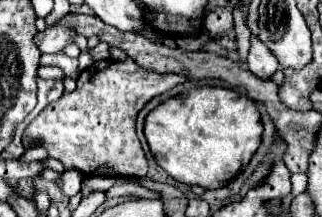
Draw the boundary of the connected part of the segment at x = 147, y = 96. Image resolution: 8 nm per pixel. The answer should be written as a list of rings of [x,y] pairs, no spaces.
[[[132,59],[124,61],[98,61],[90,69],[82,71],[78,77],[78,85],[72,93],[64,93],[58,101],[50,103],[42,109],[42,113],[26,127],[24,147],[30,149],[34,139],[42,139],[50,157],[64,163],[64,167],[74,167],[86,175],[106,175],[106,177],[144,177],[148,171],[148,163],[136,135],[136,117],[140,109],[152,101],[154,97],[174,89],[180,83],[186,83],[190,77],[184,73],[158,73],[152,69],[140,67]]]

